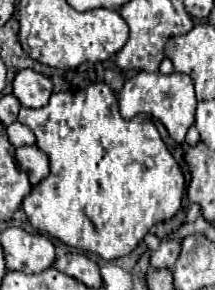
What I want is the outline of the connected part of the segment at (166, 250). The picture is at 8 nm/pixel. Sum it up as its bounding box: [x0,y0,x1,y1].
[150,239,182,269]

